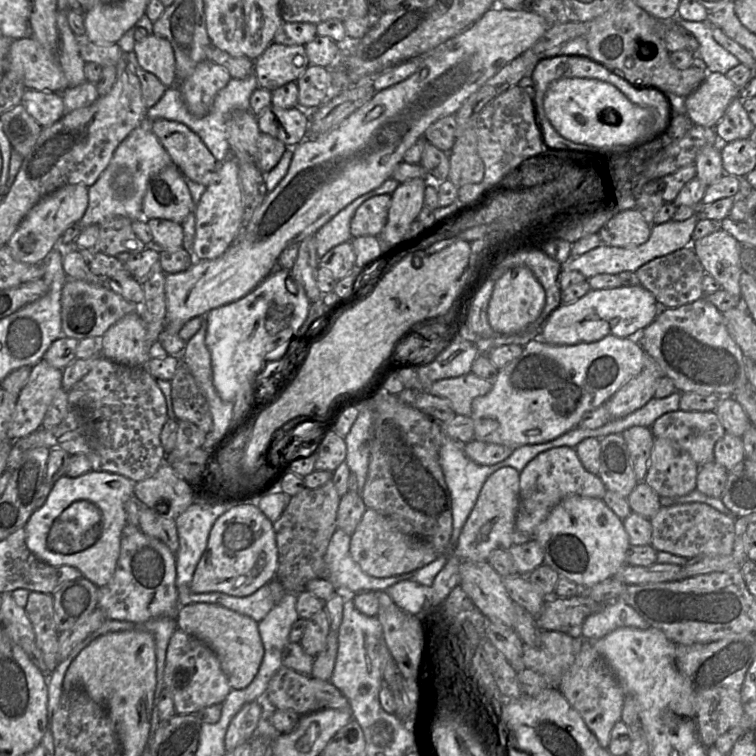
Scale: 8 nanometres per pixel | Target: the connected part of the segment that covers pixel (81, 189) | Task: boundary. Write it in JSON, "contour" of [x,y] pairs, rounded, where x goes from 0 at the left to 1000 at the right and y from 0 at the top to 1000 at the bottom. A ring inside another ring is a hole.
{"contour":[[[106,243],[86,245],[58,259],[32,287],[22,304],[12,316],[9,324],[17,341],[36,349],[54,348],[73,327],[82,308],[97,295],[103,295],[116,272],[116,247]]]}

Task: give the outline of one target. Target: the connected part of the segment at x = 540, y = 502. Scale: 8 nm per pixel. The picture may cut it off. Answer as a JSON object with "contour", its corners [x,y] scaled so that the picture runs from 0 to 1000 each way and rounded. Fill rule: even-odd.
{"contour":[[[751,590],[729,593],[712,601],[687,624],[687,639],[681,700],[702,712],[709,698],[745,660],[758,655],[798,660],[803,649],[796,635],[771,618],[761,593]]]}

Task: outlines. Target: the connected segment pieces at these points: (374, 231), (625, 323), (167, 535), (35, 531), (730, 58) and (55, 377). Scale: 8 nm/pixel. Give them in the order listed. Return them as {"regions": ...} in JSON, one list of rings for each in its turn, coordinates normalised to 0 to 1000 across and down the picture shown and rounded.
{"regions":[[[[503,257],[479,269],[471,278],[463,298],[466,315],[501,312],[513,287],[517,258]]],[[[848,377],[780,384],[763,398],[733,410],[714,437],[713,448],[728,456],[783,454],[802,444],[840,448],[872,413],[866,393]]],[[[210,665],[204,673],[193,668],[185,668],[184,698],[190,706],[214,716],[233,734],[237,725],[233,689],[225,683],[213,681],[220,676],[220,665]]],[[[123,623],[101,631],[79,631],[70,642],[58,668],[48,673],[32,698],[38,728],[69,749],[89,747],[106,754],[111,763],[134,776],[148,766],[159,734],[160,706],[168,693],[164,668],[177,656],[179,639],[169,631],[142,623]]],[[[898,24],[894,28],[923,53],[922,71],[931,79],[938,95],[951,95],[959,99],[966,91],[979,85],[975,75],[946,54],[937,29],[918,29]]],[[[57,475],[42,485],[34,509],[21,533],[9,575],[15,583],[33,578],[56,565],[60,548],[75,517],[82,513],[83,491]]]]}

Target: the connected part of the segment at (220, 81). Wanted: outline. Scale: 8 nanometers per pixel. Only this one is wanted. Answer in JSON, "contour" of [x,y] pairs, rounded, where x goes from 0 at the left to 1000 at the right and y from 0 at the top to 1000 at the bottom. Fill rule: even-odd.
{"contour":[[[278,79],[265,82],[242,107],[233,110],[249,147],[269,155],[278,147],[287,123],[306,106],[303,95]]]}

